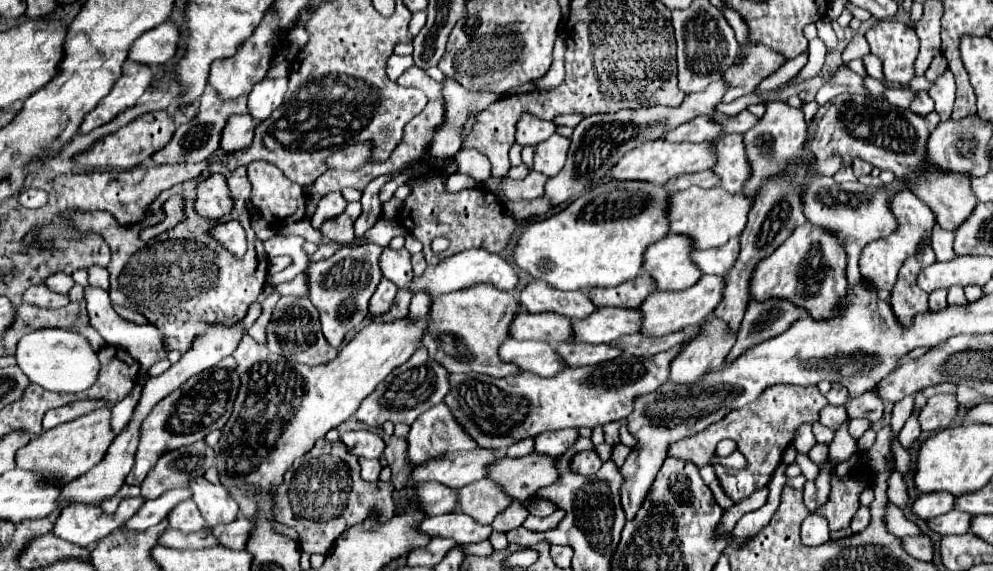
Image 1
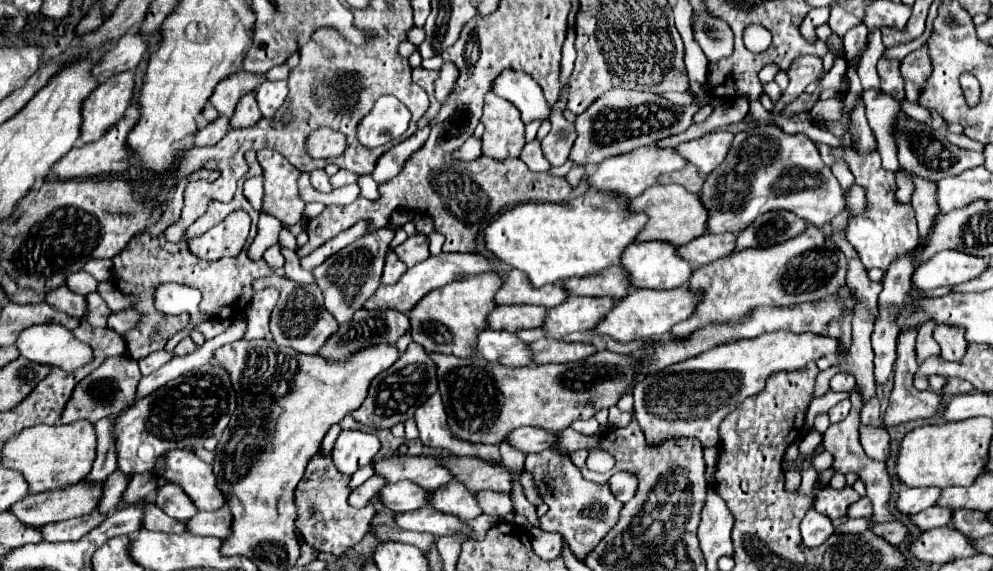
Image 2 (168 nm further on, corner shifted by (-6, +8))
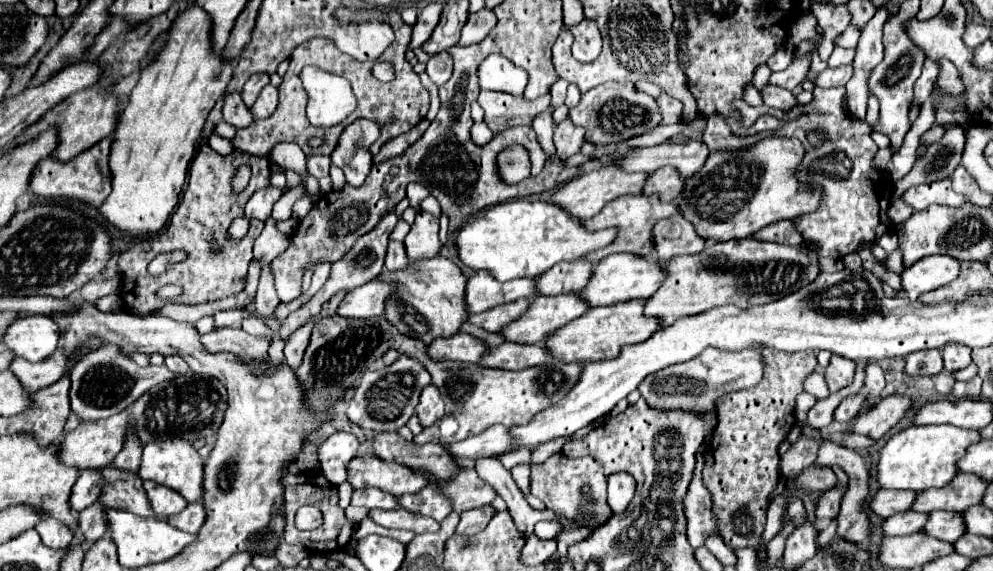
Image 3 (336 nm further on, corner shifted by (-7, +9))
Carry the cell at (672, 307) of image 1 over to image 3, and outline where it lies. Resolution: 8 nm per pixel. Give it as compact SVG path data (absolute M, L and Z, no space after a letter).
M632 299L632 301L614 303L606 307L594 307L588 313L584 313L584 317L578 317L576 321L570 321L570 325L564 325L564 329L560 329L560 333L556 333L552 341L546 341L546 347L554 359L562 359L566 363L568 361L588 363L588 361L612 359L620 353L622 345L646 341L648 337L652 337L652 333L656 333L656 329L662 327L660 317L654 319L644 315L644 305L646 305L646 299L636 299L636 301Z

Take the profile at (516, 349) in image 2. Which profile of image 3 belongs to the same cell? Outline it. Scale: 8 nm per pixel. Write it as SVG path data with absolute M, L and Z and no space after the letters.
M456 333L444 341L434 341L430 347L430 357L436 361L466 361L466 363L480 363L480 359L486 355L488 345L486 341L468 335L468 333Z

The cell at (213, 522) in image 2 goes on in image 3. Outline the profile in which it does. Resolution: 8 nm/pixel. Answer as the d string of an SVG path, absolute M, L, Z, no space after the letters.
M190 503L182 513L170 515L168 523L186 533L198 533L206 521L206 509L202 503Z

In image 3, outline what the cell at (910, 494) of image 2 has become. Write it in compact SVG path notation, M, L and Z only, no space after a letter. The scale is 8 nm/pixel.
M880 489L876 497L870 501L870 509L882 517L892 517L896 513L912 509L918 493L902 491L902 489Z

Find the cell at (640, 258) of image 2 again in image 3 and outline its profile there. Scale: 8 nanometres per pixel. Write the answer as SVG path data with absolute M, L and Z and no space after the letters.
M614 253L604 257L594 269L590 285L580 291L582 297L590 299L592 307L598 305L614 305L618 301L630 301L630 299L648 299L652 297L658 287L664 283L668 273L660 267L658 261L648 261L646 257L632 255L632 253Z

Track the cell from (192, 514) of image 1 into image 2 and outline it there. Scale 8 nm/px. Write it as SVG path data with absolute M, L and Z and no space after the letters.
M165 484L165 486L157 488L155 504L165 514L169 514L171 518L177 518L181 522L187 522L197 512L197 508L191 504L187 494L183 494L183 490L179 490L179 486L175 486L175 484Z

